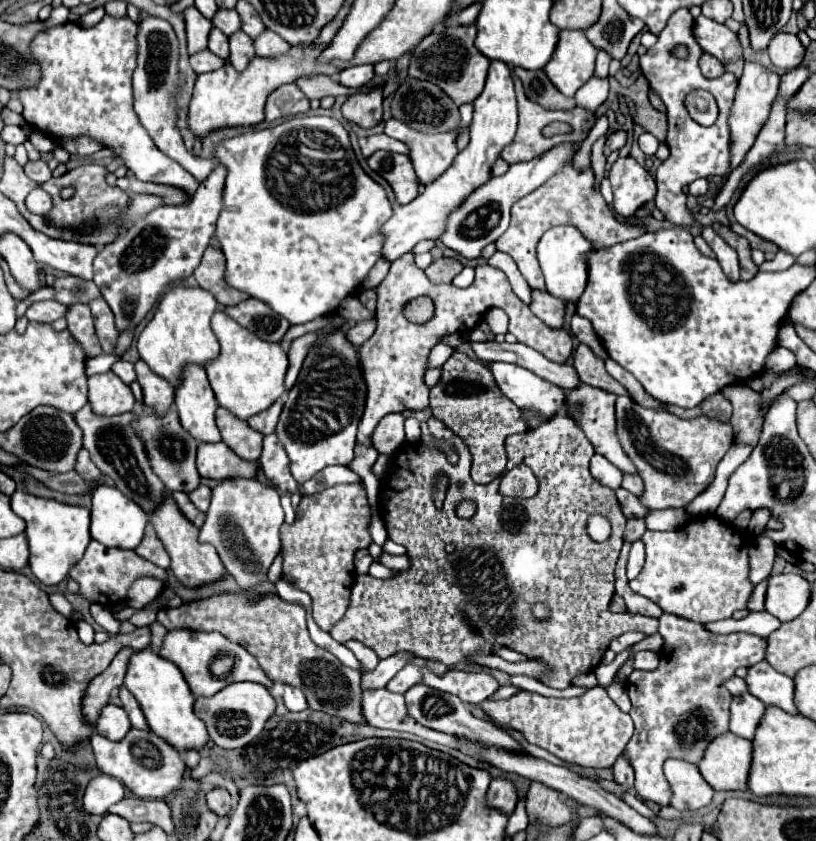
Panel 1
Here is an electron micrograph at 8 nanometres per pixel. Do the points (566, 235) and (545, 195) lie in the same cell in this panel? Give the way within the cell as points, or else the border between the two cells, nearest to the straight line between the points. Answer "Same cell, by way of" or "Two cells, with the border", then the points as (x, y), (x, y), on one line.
Two cells, with the border (545, 289), (544, 275), (537, 259), (537, 245), (541, 237), (551, 227), (559, 225), (577, 227), (592, 243), (592, 248)

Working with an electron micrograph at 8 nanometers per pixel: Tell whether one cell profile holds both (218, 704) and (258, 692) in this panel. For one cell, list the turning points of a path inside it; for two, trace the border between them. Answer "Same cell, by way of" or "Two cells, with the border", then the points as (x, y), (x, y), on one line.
Same cell, by way of (237, 692)

